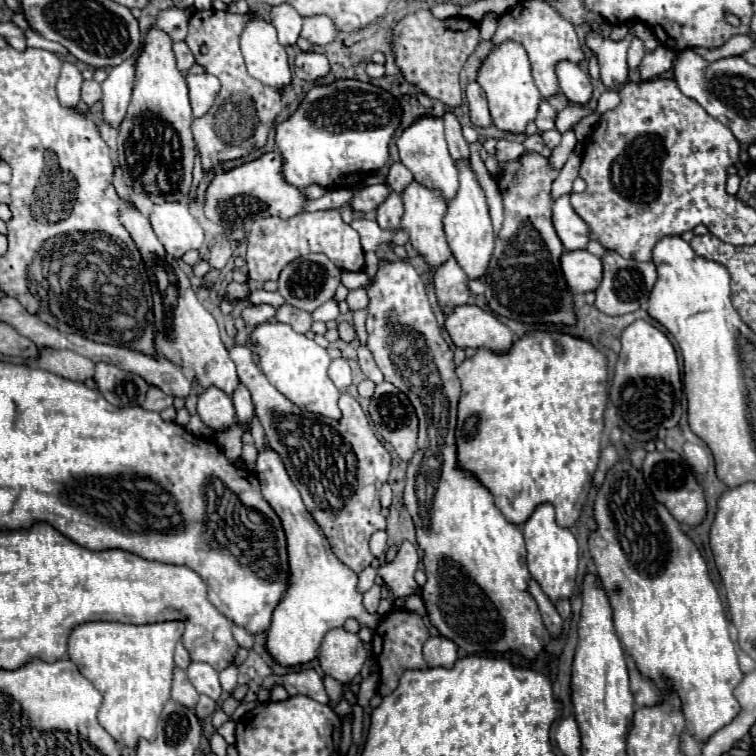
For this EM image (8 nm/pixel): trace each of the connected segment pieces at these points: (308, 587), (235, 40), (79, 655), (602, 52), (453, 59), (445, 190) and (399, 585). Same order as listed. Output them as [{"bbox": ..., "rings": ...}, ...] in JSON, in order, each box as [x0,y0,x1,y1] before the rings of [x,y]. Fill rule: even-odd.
[{"bbox":[253,447,379,667],"rings":[[[267,447],[263,453],[259,453],[253,471],[261,483],[263,499],[275,509],[281,519],[287,537],[287,555],[291,569],[287,593],[283,593],[279,605],[275,607],[265,647],[273,661],[281,667],[297,667],[317,657],[321,639],[329,629],[341,627],[349,617],[355,617],[361,625],[369,625],[373,629],[379,621],[379,615],[365,611],[361,603],[363,595],[357,589],[357,575],[333,555],[319,525],[305,509],[301,495],[289,479],[279,455]]]},{"bbox":[185,9,281,171],"rings":[[[215,9],[195,11],[189,21],[189,33],[185,37],[185,43],[195,53],[197,63],[221,81],[221,91],[213,107],[203,117],[193,119],[191,125],[205,171],[209,171],[221,161],[239,159],[253,153],[253,149],[263,147],[275,117],[281,113],[281,91],[263,85],[247,73],[245,61],[239,51],[239,35],[243,31],[243,25],[243,15],[231,15],[227,11]],[[201,45],[207,47],[205,55],[199,53]]]},{"bbox":[67,621,183,747],"rings":[[[89,621],[77,625],[69,635],[67,655],[77,665],[79,673],[87,677],[97,691],[103,693],[103,705],[97,713],[99,725],[125,747],[135,747],[139,739],[153,741],[155,727],[159,721],[159,713],[169,699],[171,693],[171,677],[173,677],[173,649],[175,643],[183,635],[183,621],[163,621],[163,623],[147,623],[147,625],[131,625],[131,623],[113,623],[113,621]]]},{"bbox":[585,31,629,87],"rings":[[[589,31],[585,45],[601,67],[601,81],[607,87],[621,87],[627,81],[627,49],[629,37],[613,41],[599,31]]]},{"bbox":[393,9,479,109],"rings":[[[421,9],[413,15],[403,17],[397,25],[395,25],[395,33],[393,33],[393,53],[395,53],[395,63],[399,65],[403,77],[417,85],[423,93],[427,93],[429,97],[435,97],[439,101],[443,101],[449,109],[459,107],[461,105],[461,87],[459,87],[459,71],[465,65],[467,57],[473,53],[475,45],[479,43],[479,27],[469,21],[469,19],[437,19],[433,17],[433,13],[429,9]]]},{"bbox":[395,117,459,199],"rings":[[[419,117],[415,119],[403,133],[401,137],[395,141],[397,149],[399,149],[399,157],[401,163],[413,173],[415,181],[419,181],[425,187],[435,187],[443,193],[445,199],[453,199],[459,187],[457,181],[457,167],[449,155],[447,149],[447,141],[443,135],[443,121],[439,117]]]},{"bbox":[377,541,419,597],"rings":[[[403,541],[399,545],[397,557],[391,563],[379,567],[377,573],[395,593],[395,597],[409,597],[417,587],[413,579],[413,573],[417,571],[417,563],[419,563],[417,549],[409,541]]]}]

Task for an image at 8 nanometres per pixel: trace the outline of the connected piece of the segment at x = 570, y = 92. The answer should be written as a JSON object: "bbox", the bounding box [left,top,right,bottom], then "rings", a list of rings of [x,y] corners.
{"bbox":[555,61,593,105],"rings":[[[559,61],[559,65],[555,65],[555,73],[559,81],[559,91],[571,103],[579,103],[579,105],[589,103],[593,85],[589,75],[579,65],[575,65],[573,61]]]}

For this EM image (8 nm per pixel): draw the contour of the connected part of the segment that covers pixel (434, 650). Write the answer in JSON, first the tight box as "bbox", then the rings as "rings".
{"bbox":[423,637,457,667],"rings":[[[429,637],[423,645],[425,661],[429,667],[453,667],[457,659],[457,645],[447,637]]]}

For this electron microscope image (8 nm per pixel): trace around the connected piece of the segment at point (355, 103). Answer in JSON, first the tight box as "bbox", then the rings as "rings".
{"bbox":[275,79,401,189],"rings":[[[337,79],[329,85],[313,85],[295,113],[275,127],[275,145],[283,157],[283,179],[289,185],[305,189],[307,185],[331,187],[357,187],[363,179],[381,169],[389,159],[389,141],[401,119],[401,107],[397,99],[357,79]]]}

